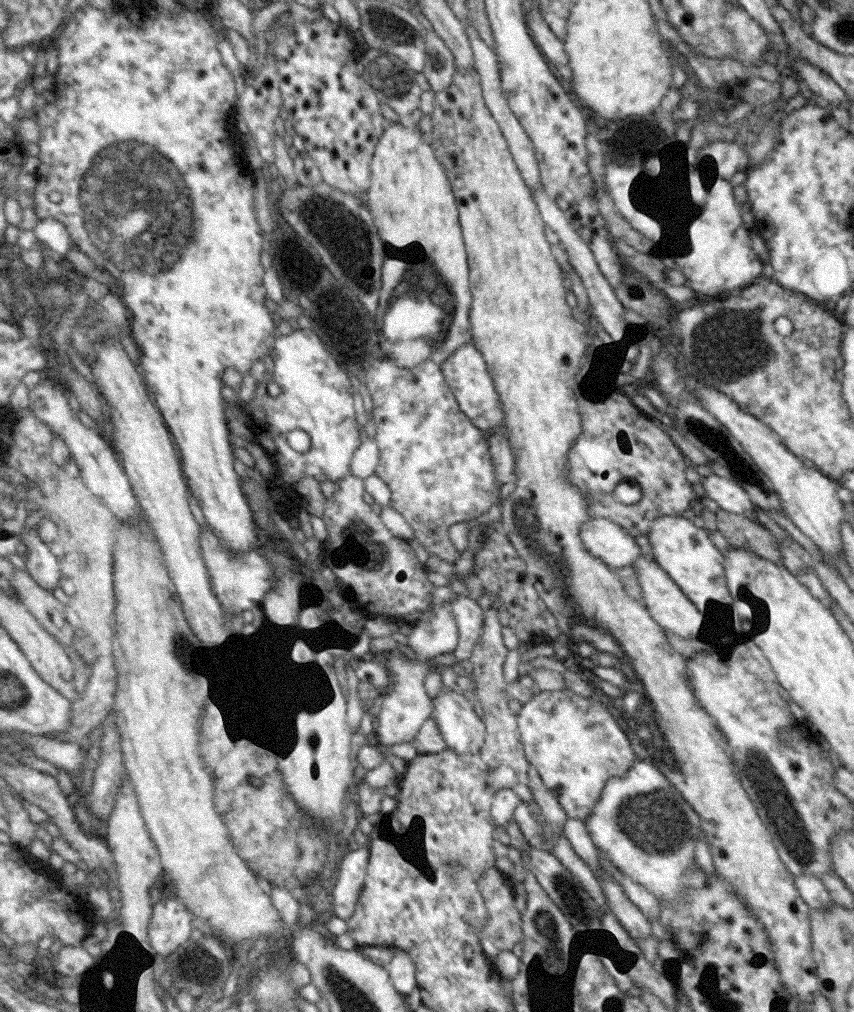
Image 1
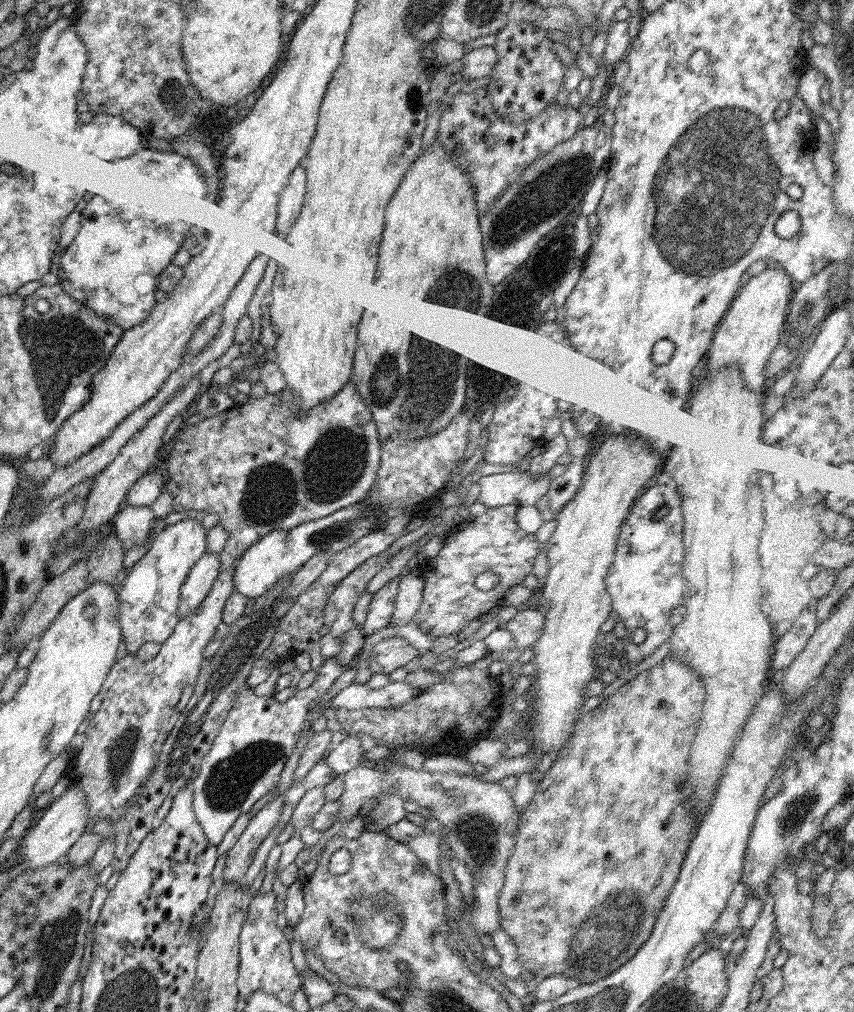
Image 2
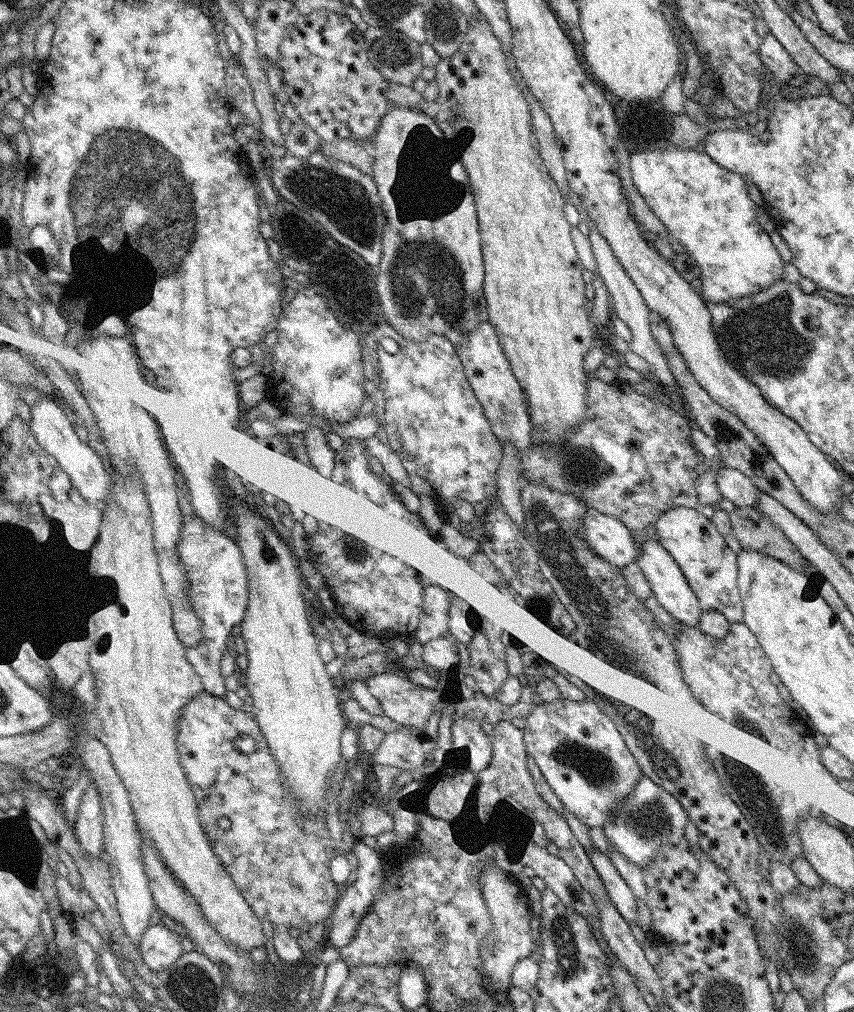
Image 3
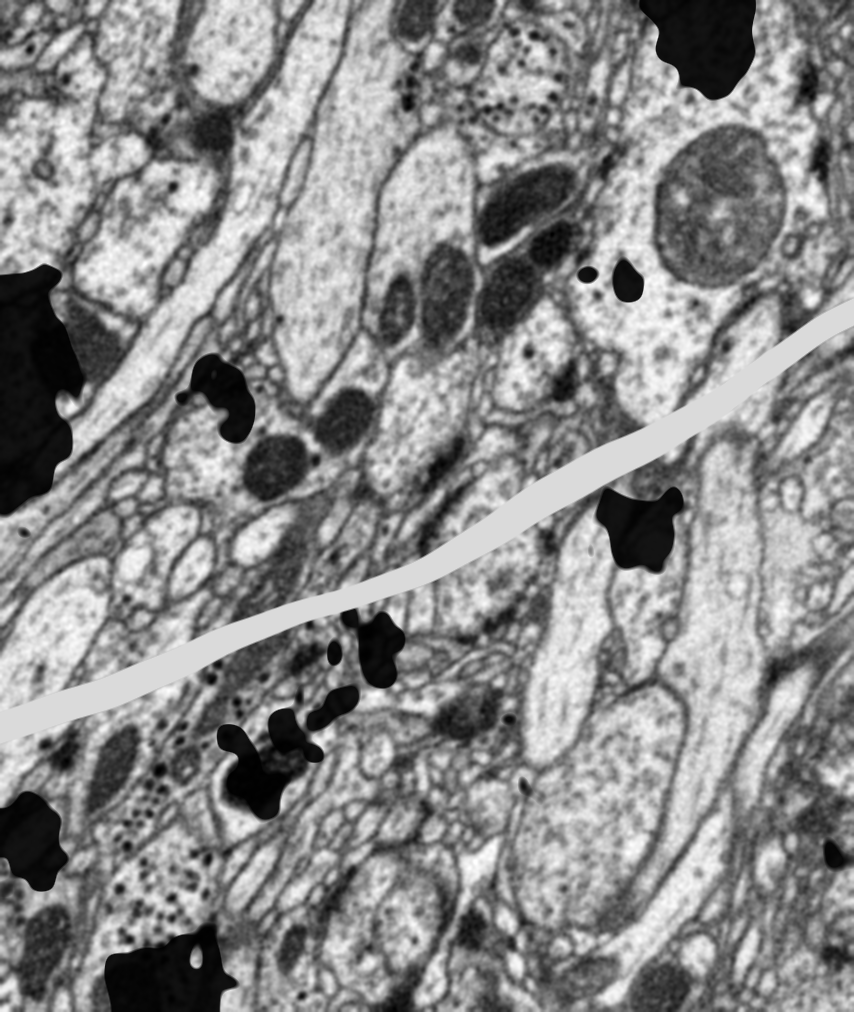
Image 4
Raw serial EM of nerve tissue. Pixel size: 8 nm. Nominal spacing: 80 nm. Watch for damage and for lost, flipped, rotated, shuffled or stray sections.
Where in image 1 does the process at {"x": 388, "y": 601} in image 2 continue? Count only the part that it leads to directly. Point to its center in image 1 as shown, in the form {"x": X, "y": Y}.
{"x": 468, "y": 618}

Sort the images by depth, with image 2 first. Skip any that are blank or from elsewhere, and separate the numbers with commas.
2, 4, 3, 1

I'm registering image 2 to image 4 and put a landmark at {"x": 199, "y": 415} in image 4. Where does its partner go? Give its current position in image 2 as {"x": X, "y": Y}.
{"x": 200, "y": 428}

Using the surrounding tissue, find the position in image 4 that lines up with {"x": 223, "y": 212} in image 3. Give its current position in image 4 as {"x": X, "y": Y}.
{"x": 631, "y": 213}

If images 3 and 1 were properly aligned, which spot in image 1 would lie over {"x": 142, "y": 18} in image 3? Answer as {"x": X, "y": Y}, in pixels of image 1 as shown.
{"x": 154, "y": 29}

